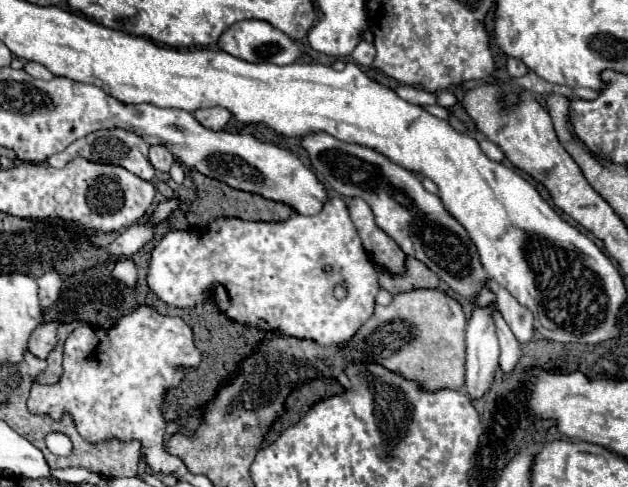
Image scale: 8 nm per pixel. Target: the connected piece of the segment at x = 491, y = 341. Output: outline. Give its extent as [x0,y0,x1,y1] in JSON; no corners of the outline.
[467,307,499,401]

